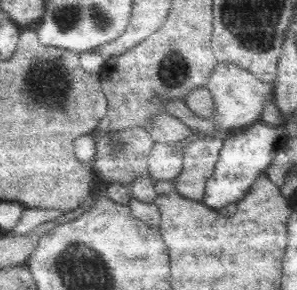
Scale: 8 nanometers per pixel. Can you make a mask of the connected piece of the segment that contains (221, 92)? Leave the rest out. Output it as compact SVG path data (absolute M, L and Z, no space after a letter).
M217 63L205 85L214 99L214 114L210 120L216 125L216 129L222 131L238 129L257 121L265 102L273 100L274 95L274 83L263 82L255 78L249 70L233 63Z

